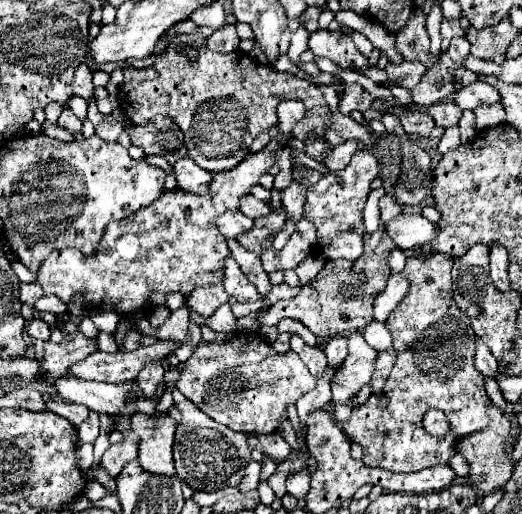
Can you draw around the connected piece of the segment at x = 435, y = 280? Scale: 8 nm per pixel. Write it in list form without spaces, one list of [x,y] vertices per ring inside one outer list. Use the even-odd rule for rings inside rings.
[[[444,253],[430,255],[426,259],[410,257],[406,261],[406,267],[402,275],[410,281],[408,295],[404,301],[390,313],[386,319],[388,329],[394,337],[394,349],[398,351],[396,365],[392,373],[386,379],[386,385],[382,389],[382,395],[388,397],[388,407],[378,407],[380,397],[372,395],[366,403],[353,410],[348,421],[341,424],[342,430],[352,441],[360,443],[364,449],[362,461],[370,467],[384,467],[396,473],[414,473],[428,467],[434,467],[438,463],[448,463],[456,455],[456,443],[464,435],[472,435],[476,431],[482,431],[490,425],[490,417],[486,413],[486,407],[490,405],[490,397],[484,389],[484,377],[474,367],[474,353],[476,353],[476,333],[470,325],[470,319],[460,311],[460,307],[454,303],[452,297],[452,257]],[[428,409],[442,409],[450,421],[450,433],[444,437],[434,437],[426,433],[422,427],[422,417]]]

